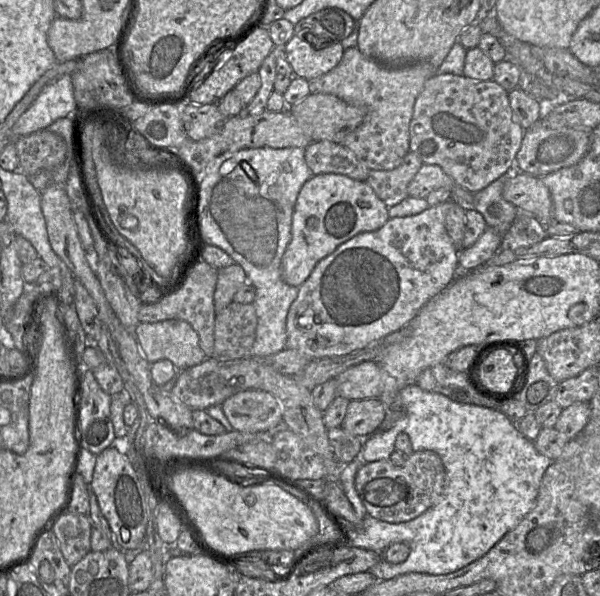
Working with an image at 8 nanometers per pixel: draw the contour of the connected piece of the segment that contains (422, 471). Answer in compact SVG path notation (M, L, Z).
M431 450L414 451L401 466L393 465L390 459L367 462L357 471L355 477L356 490L368 514L390 523L410 521L435 505L440 501L445 482L446 471L441 457Z

